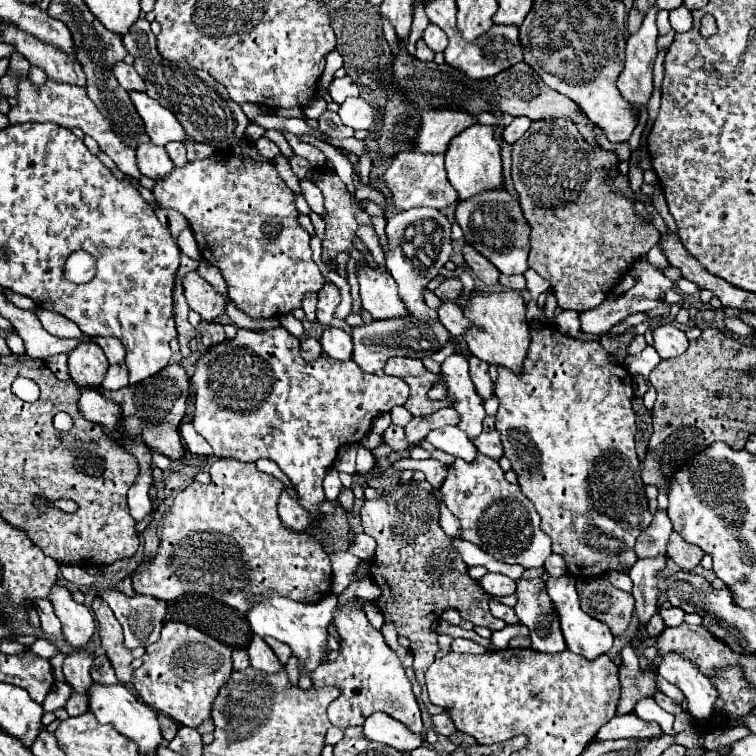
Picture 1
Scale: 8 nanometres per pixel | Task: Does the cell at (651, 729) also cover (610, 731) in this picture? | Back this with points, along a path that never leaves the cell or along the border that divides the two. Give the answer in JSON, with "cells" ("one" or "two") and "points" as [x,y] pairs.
{"cells":"one","points":[[631,726]]}

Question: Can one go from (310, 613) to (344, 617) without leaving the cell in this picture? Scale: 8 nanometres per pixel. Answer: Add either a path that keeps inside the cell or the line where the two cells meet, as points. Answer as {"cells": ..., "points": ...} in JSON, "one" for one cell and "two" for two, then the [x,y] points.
{"cells":"two","points":[[332,626],[333,616],[338,605]]}

